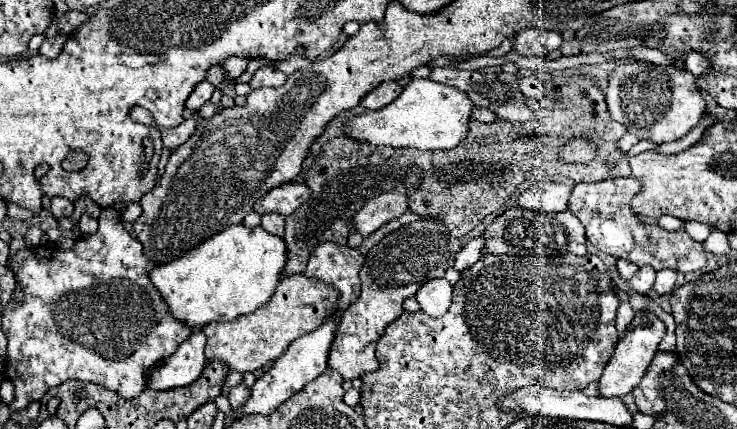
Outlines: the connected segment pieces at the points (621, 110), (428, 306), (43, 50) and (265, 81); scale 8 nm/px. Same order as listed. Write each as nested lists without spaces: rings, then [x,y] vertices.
[[[632,62],[616,66],[606,88],[608,114],[616,122],[628,122],[628,132],[642,140],[672,142],[686,136],[706,114],[702,92],[694,84],[694,76],[684,68],[658,66],[650,62]]]
[[[444,278],[430,280],[424,286],[420,286],[420,290],[416,292],[416,300],[422,312],[426,312],[428,316],[442,316],[450,308],[452,286]]]
[[[58,32],[56,36],[52,38],[46,38],[44,44],[40,46],[40,54],[46,56],[46,58],[56,58],[64,46],[64,42],[68,40],[68,34],[66,32]]]
[[[266,66],[266,68],[258,68],[258,70],[256,70],[256,74],[254,74],[252,80],[250,80],[250,86],[252,86],[252,90],[262,88],[262,86],[278,88],[278,86],[282,86],[284,82],[286,82],[286,74],[284,74],[284,72],[280,72],[280,70],[274,68],[274,66]]]

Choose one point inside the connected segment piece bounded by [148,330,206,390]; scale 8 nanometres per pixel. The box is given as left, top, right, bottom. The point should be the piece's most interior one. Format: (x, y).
(186, 364)

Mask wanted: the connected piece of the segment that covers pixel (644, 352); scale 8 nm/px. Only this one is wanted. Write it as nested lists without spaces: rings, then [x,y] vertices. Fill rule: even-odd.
[[[636,312],[630,328],[626,330],[626,336],[616,344],[614,356],[608,360],[608,366],[604,368],[604,374],[600,378],[600,396],[626,396],[636,388],[636,384],[642,380],[644,372],[648,370],[648,364],[652,362],[660,340],[666,334],[664,322],[652,314],[652,312]]]

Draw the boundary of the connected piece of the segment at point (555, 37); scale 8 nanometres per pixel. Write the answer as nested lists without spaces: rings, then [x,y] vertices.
[[[528,28],[516,34],[514,52],[522,56],[538,56],[546,58],[552,50],[562,46],[562,36],[558,32],[542,30],[542,28]]]

